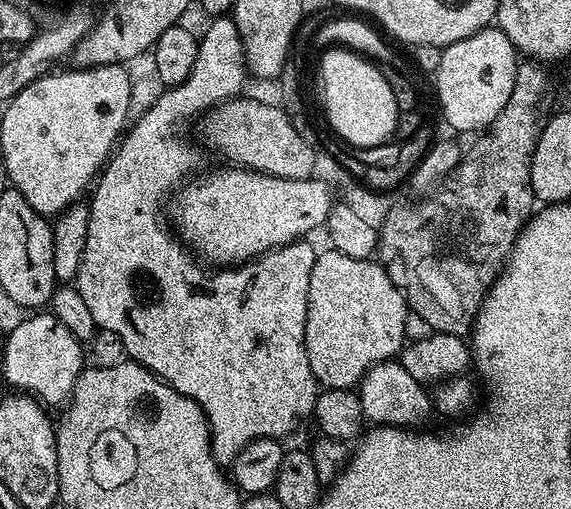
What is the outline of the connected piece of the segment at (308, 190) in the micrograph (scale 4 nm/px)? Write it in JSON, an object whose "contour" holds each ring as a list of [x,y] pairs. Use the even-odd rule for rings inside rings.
{"contour":[[[240,165],[224,166],[218,171],[209,171],[206,175],[198,174],[190,178],[188,182],[177,188],[171,199],[171,207],[173,203],[171,223],[176,234],[194,256],[202,260],[205,258],[206,264],[247,263],[250,259],[256,259],[257,256],[273,250],[274,247],[286,247],[288,243],[304,240],[306,233],[312,228],[328,224],[335,196],[332,189],[323,180],[317,179],[318,177],[284,179],[274,175],[264,175],[259,171],[250,171],[249,168]]]}

